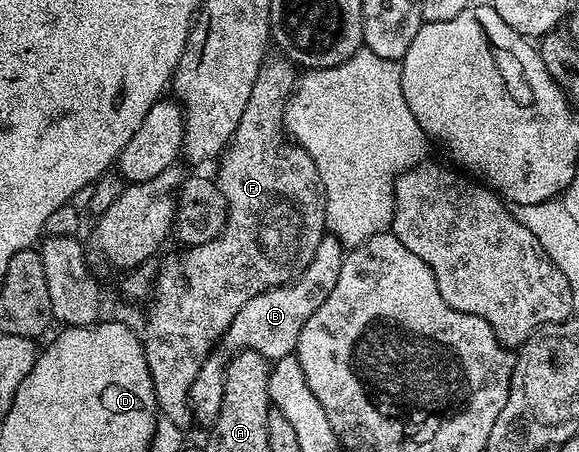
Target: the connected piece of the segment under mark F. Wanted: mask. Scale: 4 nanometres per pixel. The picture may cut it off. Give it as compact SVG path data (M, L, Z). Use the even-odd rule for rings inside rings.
M268 60L261 66L254 84L254 92L250 92L250 100L246 100L246 112L242 112L242 120L238 124L235 134L232 135L231 142L228 143L222 157L219 159L220 176L218 176L218 183L222 196L225 197L228 205L228 219L225 221L221 234L216 239L210 240L209 243L187 247L184 250L185 254L176 254L173 258L166 259L164 267L160 271L157 269L154 274L154 289L150 294L152 307L148 310L148 323L145 324L144 330L142 329L144 355L146 356L146 364L150 368L150 376L154 384L159 413L163 417L174 420L174 424L178 424L182 428L188 428L188 425L193 425L194 422L192 407L188 404L188 389L194 384L194 380L198 376L198 368L202 368L202 364L208 359L208 355L213 353L215 346L212 345L215 342L217 345L223 339L224 333L230 328L238 308L242 308L242 304L246 304L246 300L250 300L267 290L272 290L276 286L287 286L293 278L299 276L308 267L310 260L314 260L314 256L318 252L318 244L323 240L326 233L324 225L324 189L320 187L318 168L314 164L312 157L301 146L297 146L295 142L286 137L284 129L284 103L287 102L288 96L292 92L292 87L298 81L298 70L293 63L287 60L279 61L272 62L272 60Z

